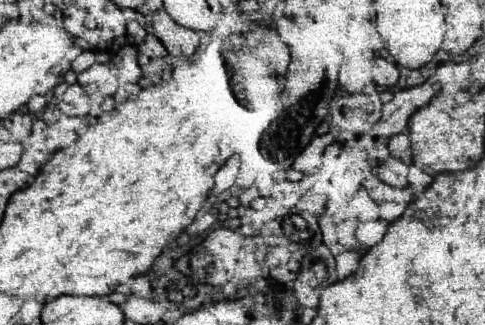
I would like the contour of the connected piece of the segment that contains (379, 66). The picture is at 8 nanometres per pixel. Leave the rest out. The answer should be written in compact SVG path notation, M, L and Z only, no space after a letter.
M378 56L374 62L374 82L378 86L394 86L398 82L398 68L390 60Z

